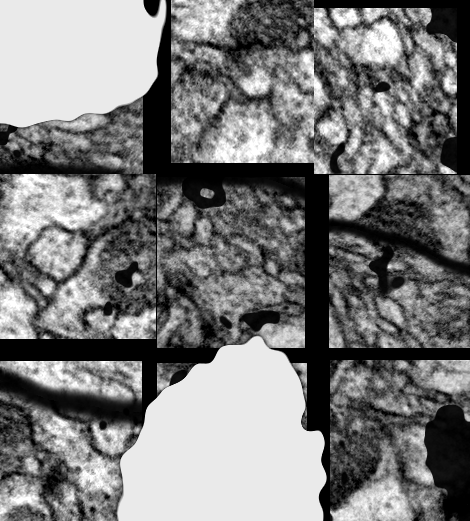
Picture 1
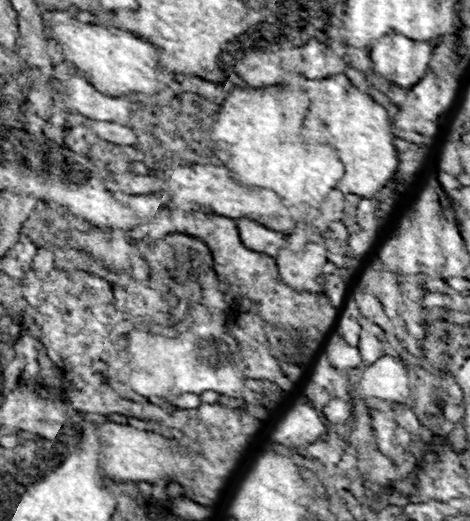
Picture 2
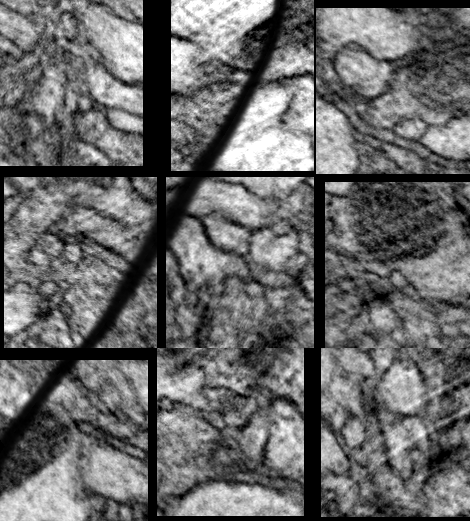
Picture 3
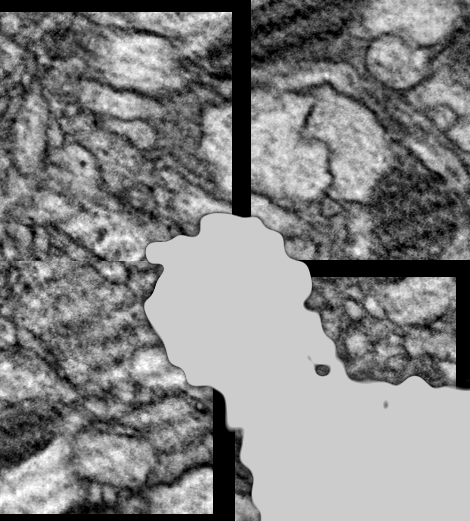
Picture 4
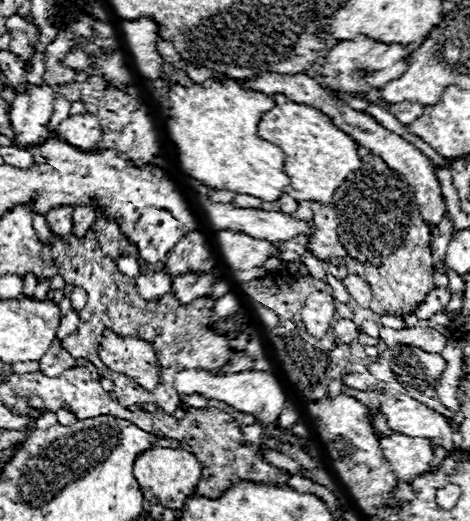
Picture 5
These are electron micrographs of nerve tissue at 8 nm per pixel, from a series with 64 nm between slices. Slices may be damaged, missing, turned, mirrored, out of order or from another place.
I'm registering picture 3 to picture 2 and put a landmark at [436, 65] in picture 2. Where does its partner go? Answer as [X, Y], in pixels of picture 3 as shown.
[395, 83]

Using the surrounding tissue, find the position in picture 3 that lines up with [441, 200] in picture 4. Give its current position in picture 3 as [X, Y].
[428, 196]

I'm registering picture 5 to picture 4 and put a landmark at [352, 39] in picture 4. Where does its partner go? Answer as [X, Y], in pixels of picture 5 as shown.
[307, 52]

